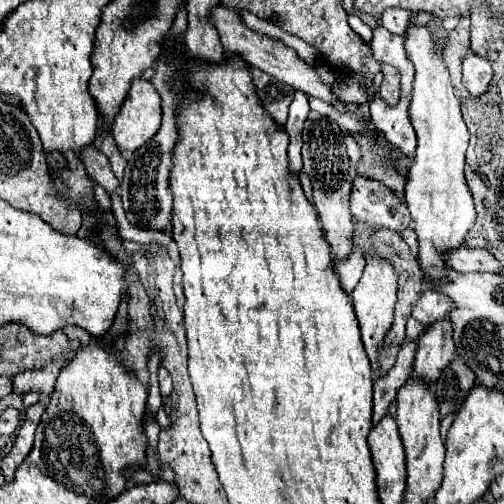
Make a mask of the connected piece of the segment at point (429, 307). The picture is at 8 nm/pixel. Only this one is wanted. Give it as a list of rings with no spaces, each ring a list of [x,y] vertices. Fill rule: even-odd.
[[[424,291],[420,293],[420,301],[412,311],[412,317],[418,319],[422,325],[432,325],[440,319],[446,319],[446,315],[452,311],[452,303],[444,293],[436,291]]]

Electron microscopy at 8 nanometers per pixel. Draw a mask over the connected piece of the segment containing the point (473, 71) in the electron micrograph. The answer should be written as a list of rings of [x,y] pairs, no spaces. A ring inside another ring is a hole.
[[[468,53],[462,61],[462,83],[468,89],[468,93],[472,97],[480,97],[488,89],[490,79],[492,79],[490,63],[476,53]]]

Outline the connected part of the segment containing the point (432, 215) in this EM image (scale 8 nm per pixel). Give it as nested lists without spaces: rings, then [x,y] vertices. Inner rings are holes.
[[[416,15],[410,17],[404,49],[416,69],[408,115],[418,137],[418,149],[414,155],[414,163],[408,171],[404,197],[420,243],[420,267],[434,269],[434,277],[438,277],[438,273],[442,273],[442,269],[448,267],[444,261],[444,253],[448,253],[450,249],[464,247],[464,239],[472,231],[476,221],[472,193],[464,179],[464,153],[468,149],[468,129],[460,115],[460,101],[454,95],[442,49],[436,45],[432,33],[426,27],[416,27]]]

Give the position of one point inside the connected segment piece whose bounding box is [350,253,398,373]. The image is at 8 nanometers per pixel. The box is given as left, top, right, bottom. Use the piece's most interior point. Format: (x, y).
(374, 298)

